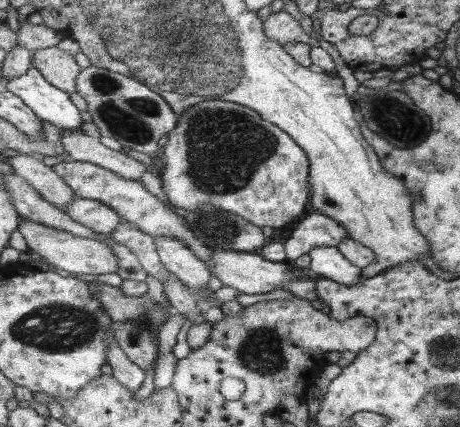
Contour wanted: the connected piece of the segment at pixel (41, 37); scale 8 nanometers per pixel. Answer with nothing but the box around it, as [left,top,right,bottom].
[17,17,66,52]

